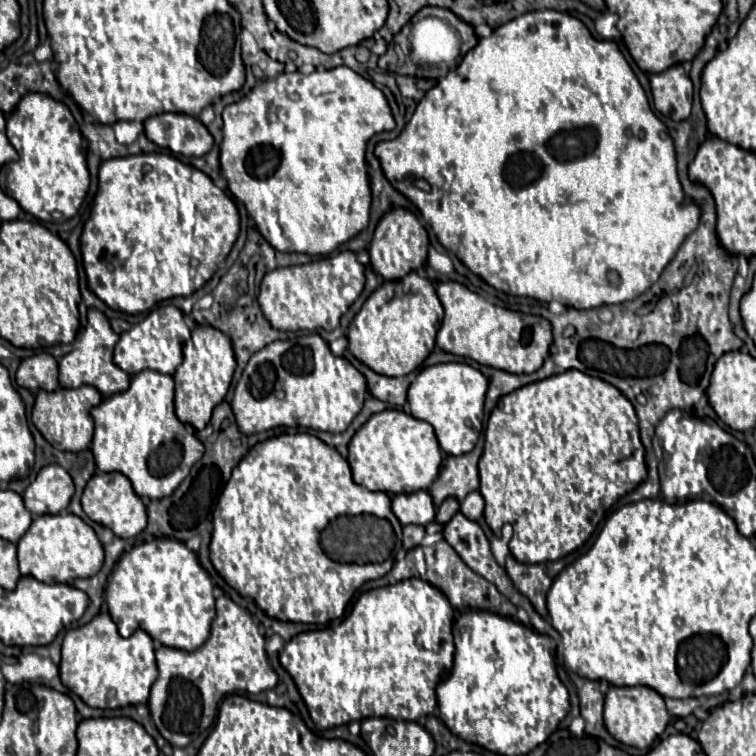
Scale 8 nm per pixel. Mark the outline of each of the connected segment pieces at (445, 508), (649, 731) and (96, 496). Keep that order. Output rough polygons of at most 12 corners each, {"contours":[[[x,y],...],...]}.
{"contours":[[[448,497],[436,513],[438,523],[446,523],[460,511],[456,497]],[[610,687],[608,733],[648,749],[670,717],[648,687]],[[98,471],[84,489],[92,521],[130,539],[146,507],[122,473]]]}

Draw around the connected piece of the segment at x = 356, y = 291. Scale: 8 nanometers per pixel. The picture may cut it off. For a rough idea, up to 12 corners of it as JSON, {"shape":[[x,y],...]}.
{"shape":[[354,253],[266,273],[278,331],[332,331],[364,289]]}

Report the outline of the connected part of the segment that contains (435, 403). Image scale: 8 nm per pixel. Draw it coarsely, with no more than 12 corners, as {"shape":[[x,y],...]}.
{"shape":[[466,363],[424,367],[408,389],[414,419],[442,451],[474,449],[488,379]]}

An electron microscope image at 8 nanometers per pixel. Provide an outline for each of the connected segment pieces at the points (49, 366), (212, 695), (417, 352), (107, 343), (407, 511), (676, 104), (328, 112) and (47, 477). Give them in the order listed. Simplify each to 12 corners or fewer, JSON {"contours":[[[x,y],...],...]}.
{"contours":[[[48,353],[20,363],[16,383],[30,391],[56,391],[58,365]],[[216,599],[194,653],[158,647],[148,707],[186,747],[232,693],[278,675],[250,613]],[[426,277],[386,281],[348,327],[348,351],[408,375],[444,309]],[[106,315],[60,361],[60,385],[92,385],[104,397],[126,391],[130,375],[112,363],[118,335]],[[428,491],[394,495],[392,511],[402,525],[434,521]],[[676,65],[650,77],[654,107],[690,117],[692,81]],[[348,67],[222,111],[222,175],[282,253],[366,229],[366,143],[394,129]],[[48,465],[22,499],[32,515],[56,515],[74,493],[72,477]]]}

